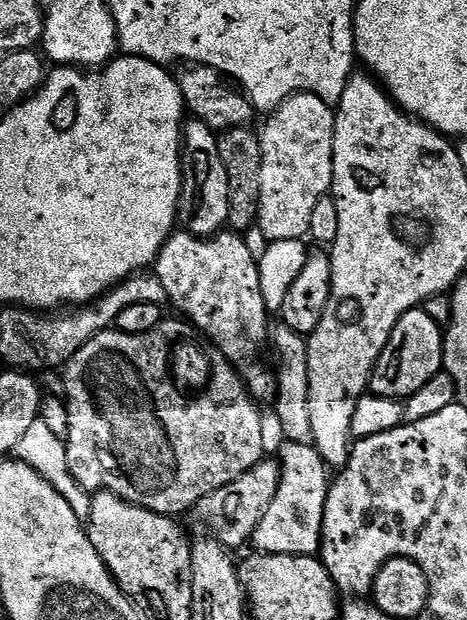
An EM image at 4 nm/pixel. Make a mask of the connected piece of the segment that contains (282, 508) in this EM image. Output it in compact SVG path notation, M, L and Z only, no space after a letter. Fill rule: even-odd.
M286 441L279 452L284 460L280 485L276 489L272 504L265 513L265 526L274 526L278 517L284 525L292 525L295 537L290 545L296 553L314 553L321 546L324 502L328 494L330 481L326 479L327 466L321 452L315 446ZM295 517L298 517L296 521Z

